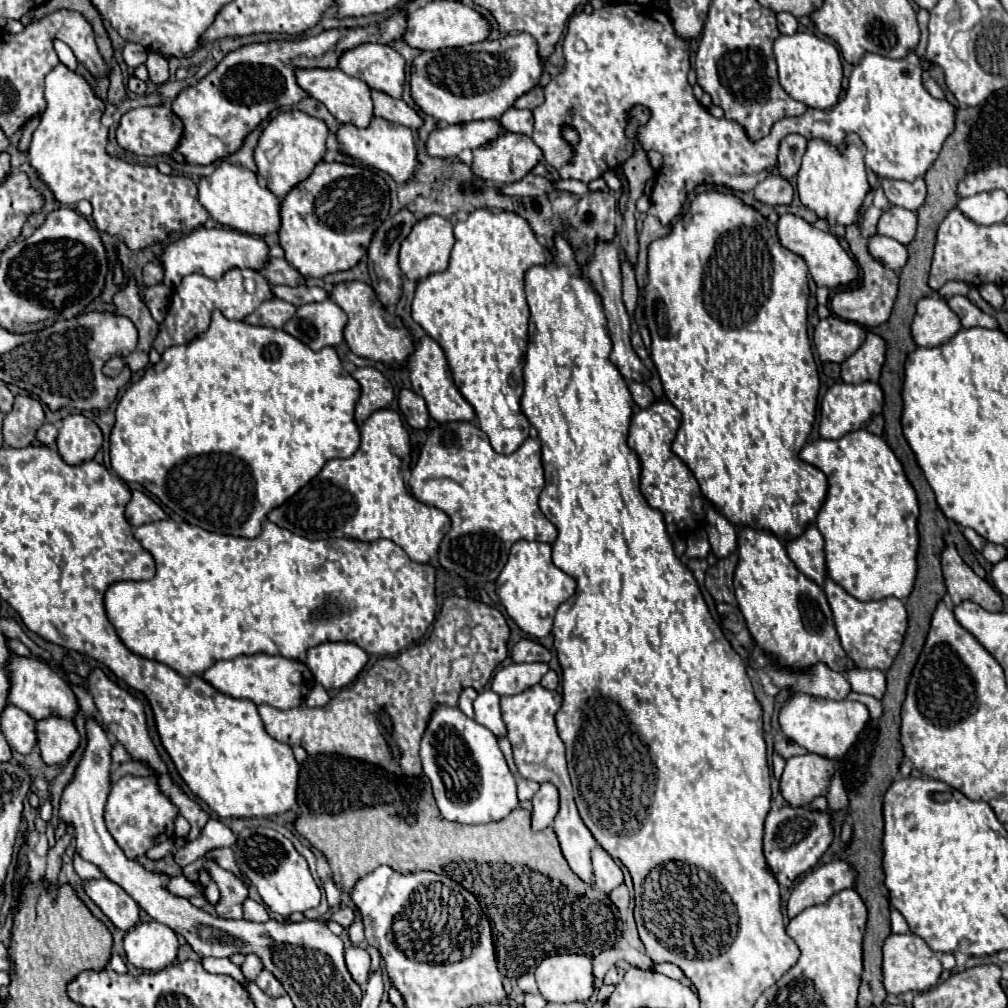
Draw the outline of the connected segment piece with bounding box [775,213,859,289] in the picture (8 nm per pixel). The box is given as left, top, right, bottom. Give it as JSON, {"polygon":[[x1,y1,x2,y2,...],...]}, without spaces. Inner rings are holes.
{"polygon":[[785,213,785,215,779,215,777,223,777,237,781,241,781,245,797,255,801,255,809,267,809,275,813,277,813,281,819,285,819,287,827,287,827,289,837,289,841,285,849,285,851,281,857,279,857,263,845,253,845,249,839,245,837,237,833,233,825,233,825,231,819,231,815,229,811,223,803,221,801,217,795,217,791,213]]}

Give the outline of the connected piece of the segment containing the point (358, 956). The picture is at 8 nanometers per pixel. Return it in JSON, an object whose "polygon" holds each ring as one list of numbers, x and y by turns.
{"polygon":[[347,947,345,961,347,961,347,969,353,975,353,979,361,985,361,989,365,989,365,983,369,979,369,969,371,969,369,953,361,947]]}

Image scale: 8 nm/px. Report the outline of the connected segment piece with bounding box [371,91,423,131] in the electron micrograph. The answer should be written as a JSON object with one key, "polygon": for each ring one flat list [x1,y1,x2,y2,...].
{"polygon":[[371,91,373,95,373,105,375,105,375,115,383,117,391,123,405,125,413,131,419,131,423,125,423,119,415,109,411,109,403,99,393,99,381,91]]}

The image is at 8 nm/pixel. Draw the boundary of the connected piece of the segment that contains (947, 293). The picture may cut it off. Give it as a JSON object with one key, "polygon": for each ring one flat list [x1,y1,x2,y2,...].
{"polygon":[[949,281,949,283,945,283,945,285,939,289,939,295,941,295,943,299,951,299,951,297,955,297,955,295,967,295,967,291,969,291,969,285,967,285,967,283]]}

